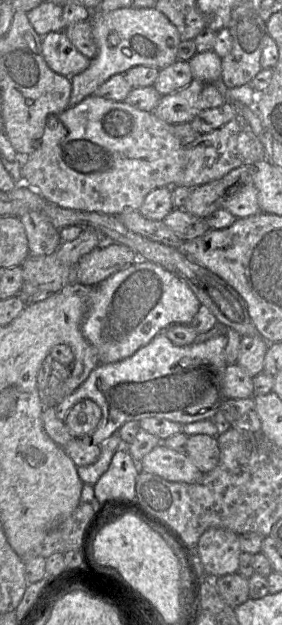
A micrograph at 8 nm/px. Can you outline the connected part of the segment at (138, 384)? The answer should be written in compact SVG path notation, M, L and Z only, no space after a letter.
M160 332L132 356L95 367L79 388L55 406L55 414L64 421L69 410L79 401L91 399L96 402L102 409L102 419L88 437L92 444L97 445L132 420L156 417L185 425L210 419L226 399L227 343L227 336L220 334L205 342L177 346Z

